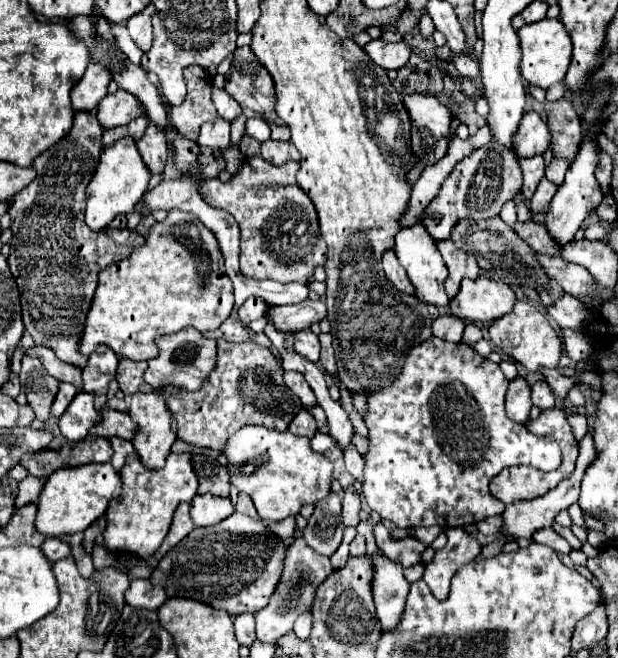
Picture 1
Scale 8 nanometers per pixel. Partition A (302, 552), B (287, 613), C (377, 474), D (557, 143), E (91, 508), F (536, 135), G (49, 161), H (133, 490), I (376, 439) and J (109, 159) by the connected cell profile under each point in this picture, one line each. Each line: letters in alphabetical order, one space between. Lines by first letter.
A B
C I
D
E
F
G
H
J

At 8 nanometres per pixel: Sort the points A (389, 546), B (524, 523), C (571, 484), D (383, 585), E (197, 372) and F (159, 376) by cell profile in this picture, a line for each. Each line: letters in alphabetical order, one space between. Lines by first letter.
A
B C
D
E F

